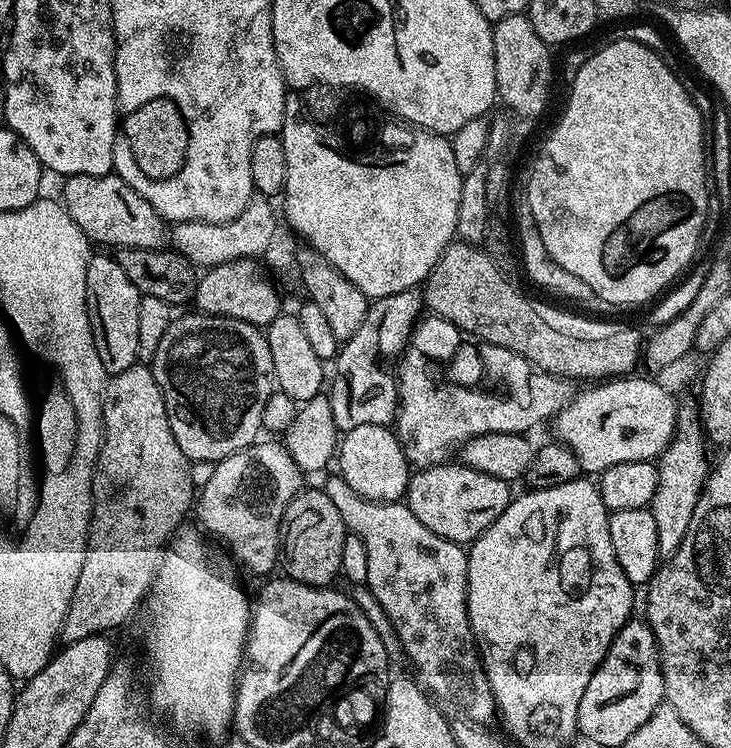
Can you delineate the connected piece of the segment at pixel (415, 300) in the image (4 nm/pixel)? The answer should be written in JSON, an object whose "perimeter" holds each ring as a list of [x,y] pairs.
{"perimeter":[[[413,290],[402,294],[390,294],[389,296],[375,297],[369,303],[366,319],[349,340],[343,341],[342,347],[334,361],[336,377],[331,377],[330,388],[332,392],[327,393],[330,408],[334,410],[334,422],[341,433],[354,430],[354,426],[382,426],[391,425],[396,419],[400,389],[395,375],[387,372],[388,359],[399,357],[404,349],[408,347],[408,341],[412,338],[412,329],[416,327],[421,319],[420,311],[426,308],[419,291]]]}

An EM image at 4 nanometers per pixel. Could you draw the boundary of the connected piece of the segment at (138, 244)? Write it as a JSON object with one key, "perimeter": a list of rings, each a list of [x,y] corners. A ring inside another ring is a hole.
{"perimeter":[[[78,174],[67,177],[64,184],[62,207],[70,214],[73,225],[79,228],[89,241],[100,244],[116,244],[122,248],[163,248],[166,221],[156,212],[138,190],[134,190],[121,176],[109,174]]]}

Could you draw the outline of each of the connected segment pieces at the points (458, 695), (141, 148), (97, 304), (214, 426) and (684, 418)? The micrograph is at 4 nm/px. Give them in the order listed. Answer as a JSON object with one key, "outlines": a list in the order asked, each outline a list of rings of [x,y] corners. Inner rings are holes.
{"outlines":[[[[332,474],[328,481],[322,484],[325,494],[330,498],[330,502],[334,502],[334,506],[338,506],[338,514],[342,514],[342,522],[349,533],[356,535],[362,540],[366,548],[366,587],[372,591],[374,598],[378,598],[378,606],[382,606],[382,610],[386,610],[386,614],[390,618],[390,622],[394,626],[394,630],[400,639],[400,645],[404,647],[404,656],[406,660],[416,667],[415,675],[418,677],[419,683],[437,701],[445,700],[448,704],[453,704],[457,708],[459,715],[466,720],[472,720],[475,724],[487,725],[488,708],[490,712],[490,693],[488,690],[488,679],[484,674],[484,664],[480,661],[480,651],[476,648],[476,639],[472,637],[472,627],[470,626],[470,618],[468,617],[468,554],[461,545],[450,542],[446,538],[442,538],[438,534],[434,534],[430,530],[426,530],[426,526],[422,526],[422,522],[418,522],[418,518],[414,518],[414,514],[404,502],[378,502],[377,500],[367,500],[362,498],[362,494],[354,494],[354,490],[350,490],[350,486],[340,477],[339,474]]],[[[164,96],[151,99],[137,110],[127,113],[124,119],[123,137],[134,151],[135,161],[142,172],[155,180],[173,177],[185,164],[189,150],[188,124],[177,104]]],[[[89,255],[87,258],[86,286],[94,324],[98,329],[100,355],[104,358],[103,371],[115,374],[134,366],[141,359],[138,336],[138,306],[142,293],[130,282],[119,259],[112,256]]],[[[191,310],[185,316],[177,315],[172,324],[168,327],[168,332],[164,336],[164,341],[160,343],[160,349],[151,361],[150,367],[152,372],[158,378],[158,386],[162,386],[162,394],[166,398],[166,410],[170,418],[170,430],[174,430],[174,438],[178,446],[182,446],[182,454],[188,456],[189,461],[209,460],[215,462],[224,460],[230,454],[240,452],[243,448],[251,448],[257,443],[261,435],[264,423],[262,422],[262,410],[266,410],[266,402],[271,398],[276,383],[274,374],[274,358],[270,358],[270,346],[268,337],[257,325],[250,322],[242,322],[233,316],[211,316],[199,310]]],[[[695,407],[679,409],[676,417],[676,434],[664,453],[658,457],[656,473],[658,486],[654,490],[650,510],[654,514],[654,527],[658,530],[658,546],[661,557],[673,556],[686,536],[694,506],[698,506],[700,493],[710,471],[710,460],[704,453],[706,437],[700,426],[700,418]]]]}

